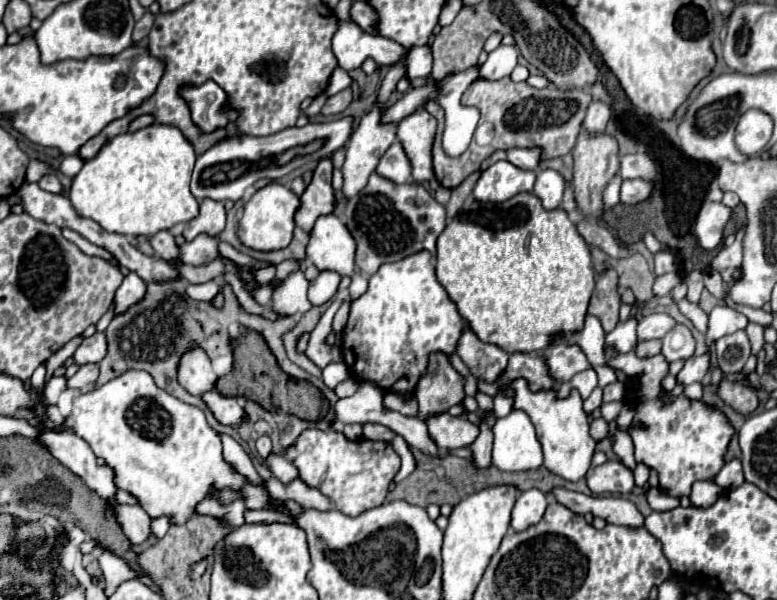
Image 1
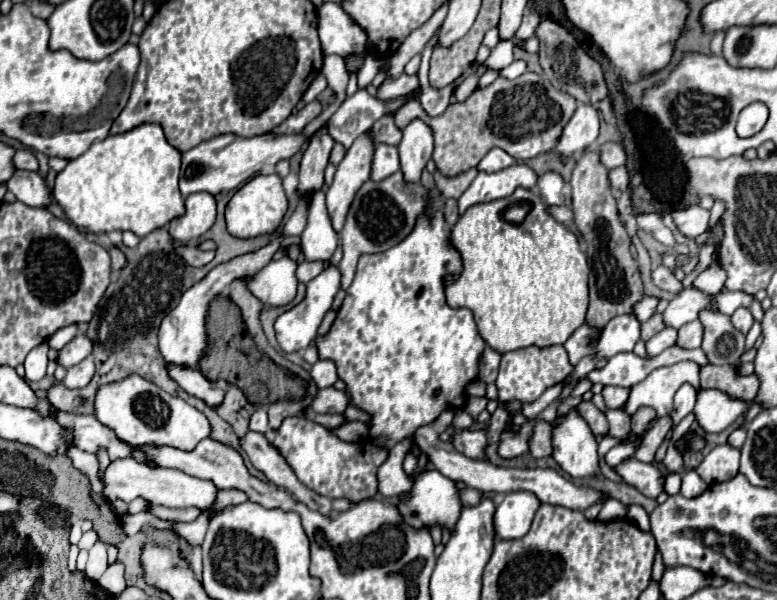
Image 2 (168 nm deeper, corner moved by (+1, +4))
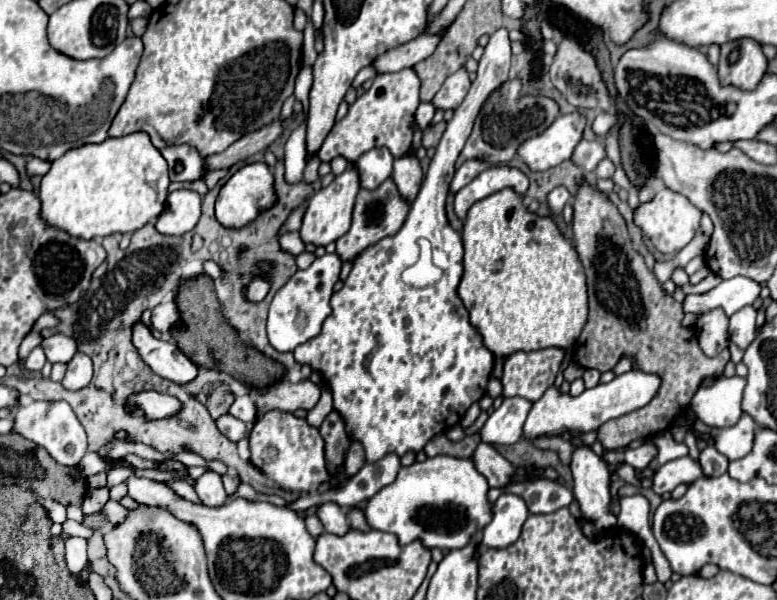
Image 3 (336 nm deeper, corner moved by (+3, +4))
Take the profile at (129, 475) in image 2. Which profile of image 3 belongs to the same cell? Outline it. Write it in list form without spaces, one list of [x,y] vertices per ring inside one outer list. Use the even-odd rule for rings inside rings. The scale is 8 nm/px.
[[[206,472],[196,478],[194,490],[204,506],[222,506],[228,500],[228,494],[222,486],[222,478],[216,472]]]

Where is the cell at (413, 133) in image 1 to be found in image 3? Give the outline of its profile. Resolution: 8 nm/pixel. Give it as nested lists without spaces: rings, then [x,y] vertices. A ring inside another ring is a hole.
[[[410,148],[404,156],[396,158],[394,160],[394,174],[392,174],[392,180],[396,182],[398,186],[398,192],[408,200],[412,202],[418,192],[420,192],[420,186],[422,186],[422,168],[420,168],[420,162],[418,162],[418,156],[414,154],[414,150]]]

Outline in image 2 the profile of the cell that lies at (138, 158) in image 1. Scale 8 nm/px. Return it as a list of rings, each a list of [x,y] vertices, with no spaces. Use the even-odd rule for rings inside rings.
[[[142,124],[130,132],[94,142],[84,154],[68,160],[66,168],[56,176],[52,194],[80,232],[130,230],[142,238],[184,214],[178,176],[180,152],[166,142],[158,124]]]

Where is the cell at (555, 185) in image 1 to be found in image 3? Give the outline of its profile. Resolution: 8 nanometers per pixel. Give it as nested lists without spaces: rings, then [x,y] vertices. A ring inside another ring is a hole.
[[[556,186],[556,188],[548,194],[548,204],[550,204],[550,208],[552,208],[556,214],[560,214],[562,208],[564,208],[564,204],[568,202],[568,198],[570,198],[568,190],[566,190],[564,186]]]

